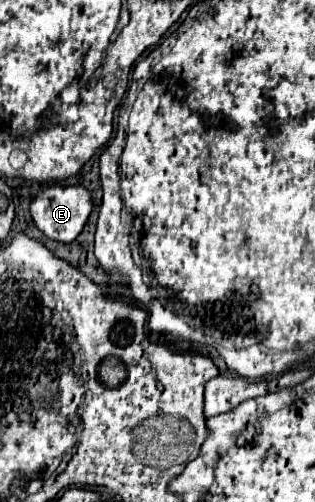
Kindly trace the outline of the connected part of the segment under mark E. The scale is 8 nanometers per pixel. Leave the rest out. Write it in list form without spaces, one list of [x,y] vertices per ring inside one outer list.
[[[51,185],[45,191],[39,191],[37,195],[33,195],[31,205],[29,205],[29,213],[31,213],[31,219],[37,225],[37,229],[45,237],[59,241],[59,243],[75,241],[75,237],[83,231],[83,225],[85,225],[91,209],[93,209],[93,197],[83,185],[69,185],[69,187]]]

